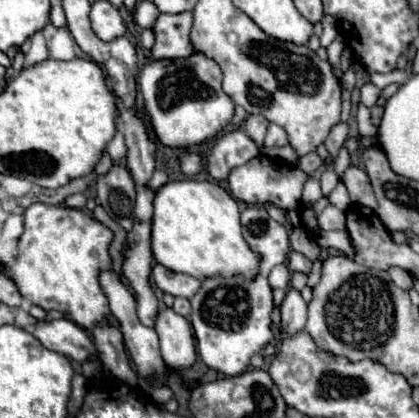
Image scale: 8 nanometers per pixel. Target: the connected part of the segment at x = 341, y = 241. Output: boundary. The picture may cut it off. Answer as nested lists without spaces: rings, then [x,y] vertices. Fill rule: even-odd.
[[[343,229],[343,231],[319,231],[315,235],[315,241],[321,245],[321,247],[333,247],[333,249],[339,249],[343,251],[349,259],[355,255],[355,245],[349,237],[349,233]]]

